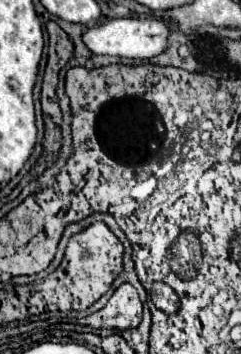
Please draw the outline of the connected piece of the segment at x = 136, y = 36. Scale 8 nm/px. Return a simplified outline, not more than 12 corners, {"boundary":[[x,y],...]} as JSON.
{"boundary":[[158,19],[90,23],[82,41],[96,55],[150,59],[164,51]]}

